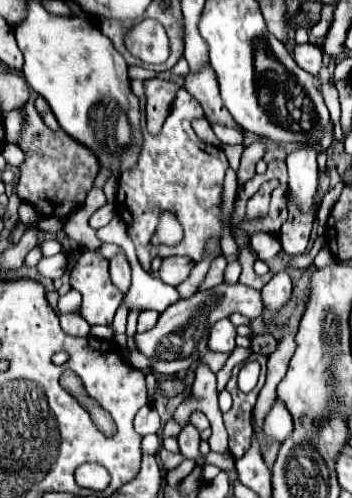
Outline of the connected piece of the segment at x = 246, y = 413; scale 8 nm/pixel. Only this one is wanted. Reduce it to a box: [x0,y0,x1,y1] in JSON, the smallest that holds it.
[223,353,268,457]

